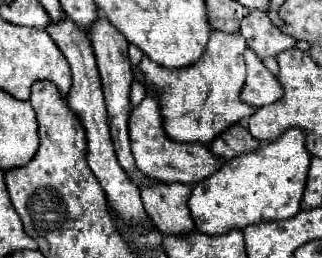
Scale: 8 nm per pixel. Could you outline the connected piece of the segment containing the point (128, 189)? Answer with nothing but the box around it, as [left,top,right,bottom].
[46,16,156,234]

